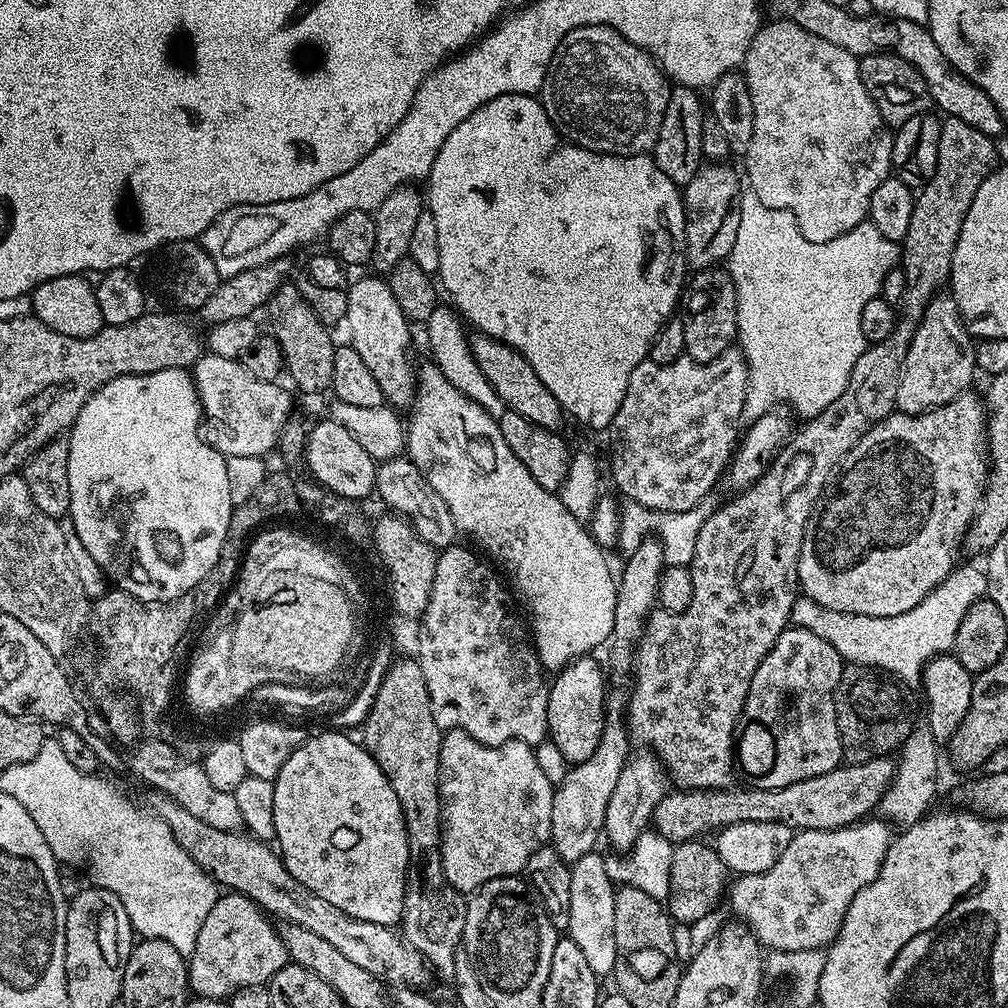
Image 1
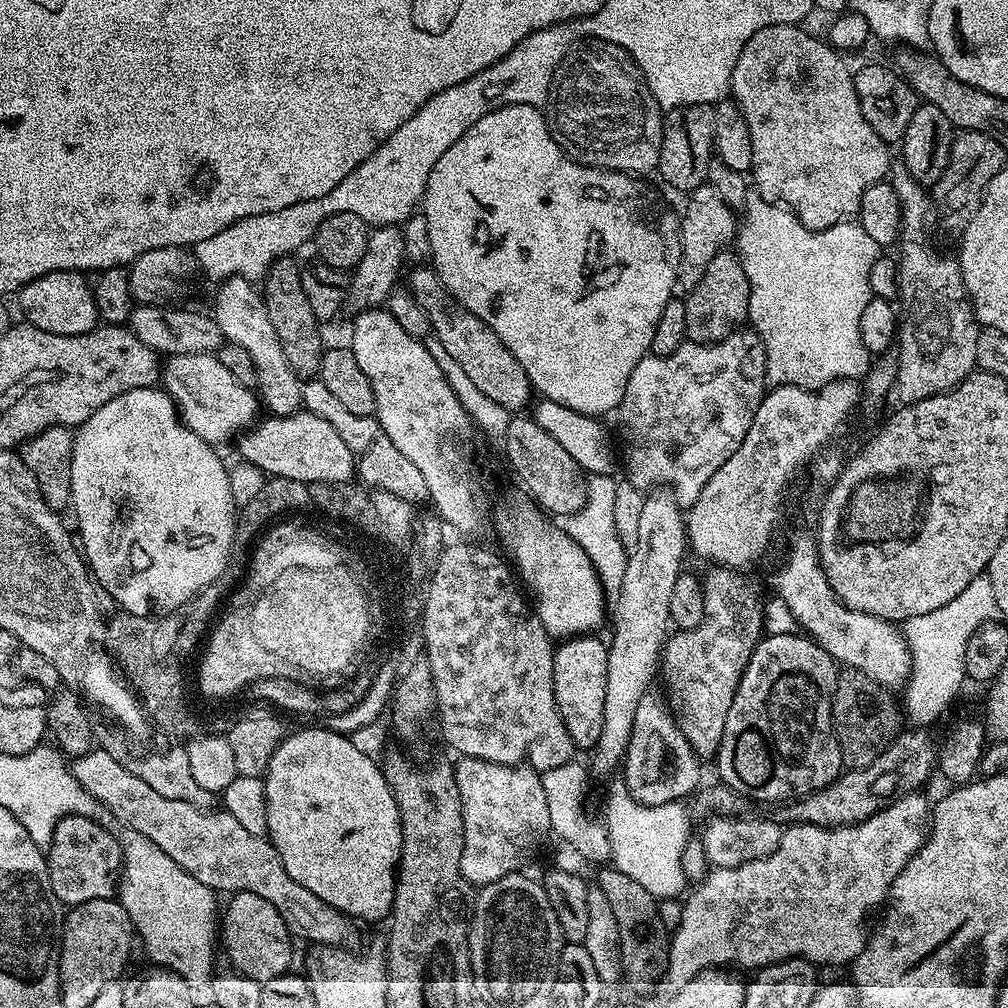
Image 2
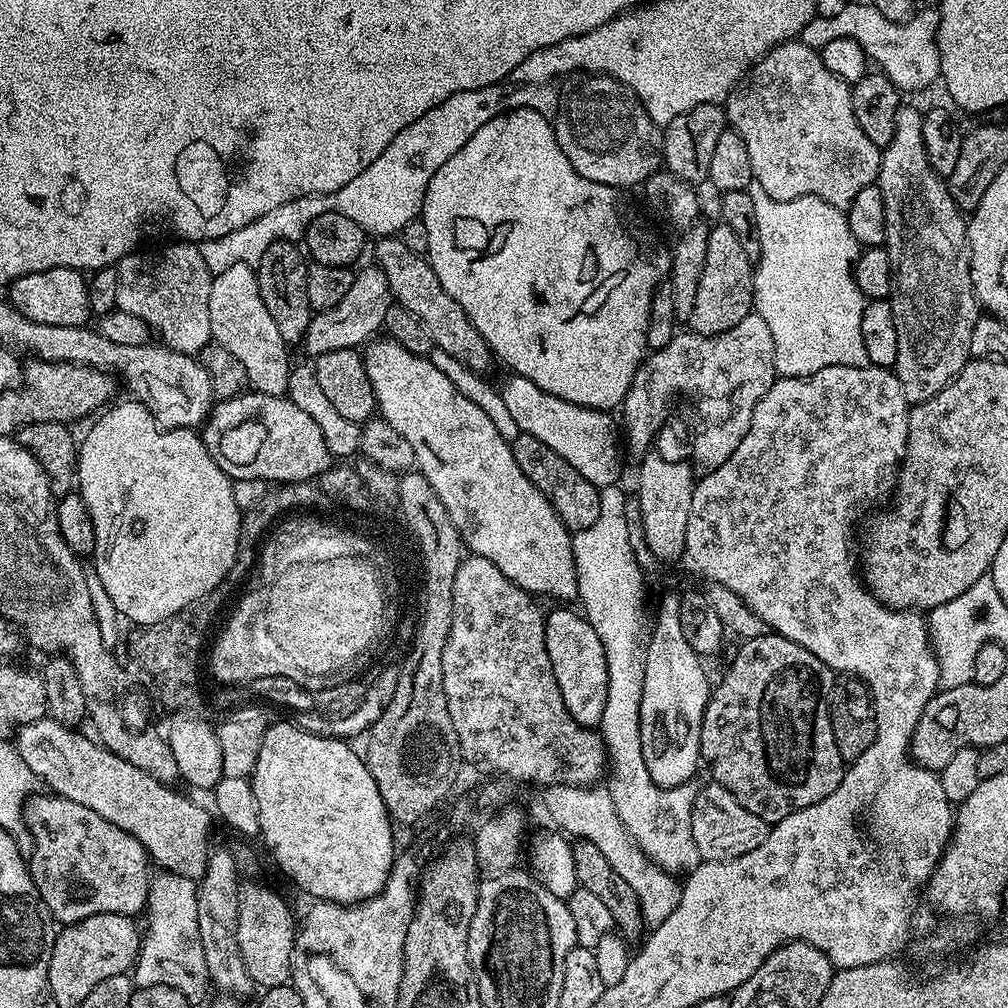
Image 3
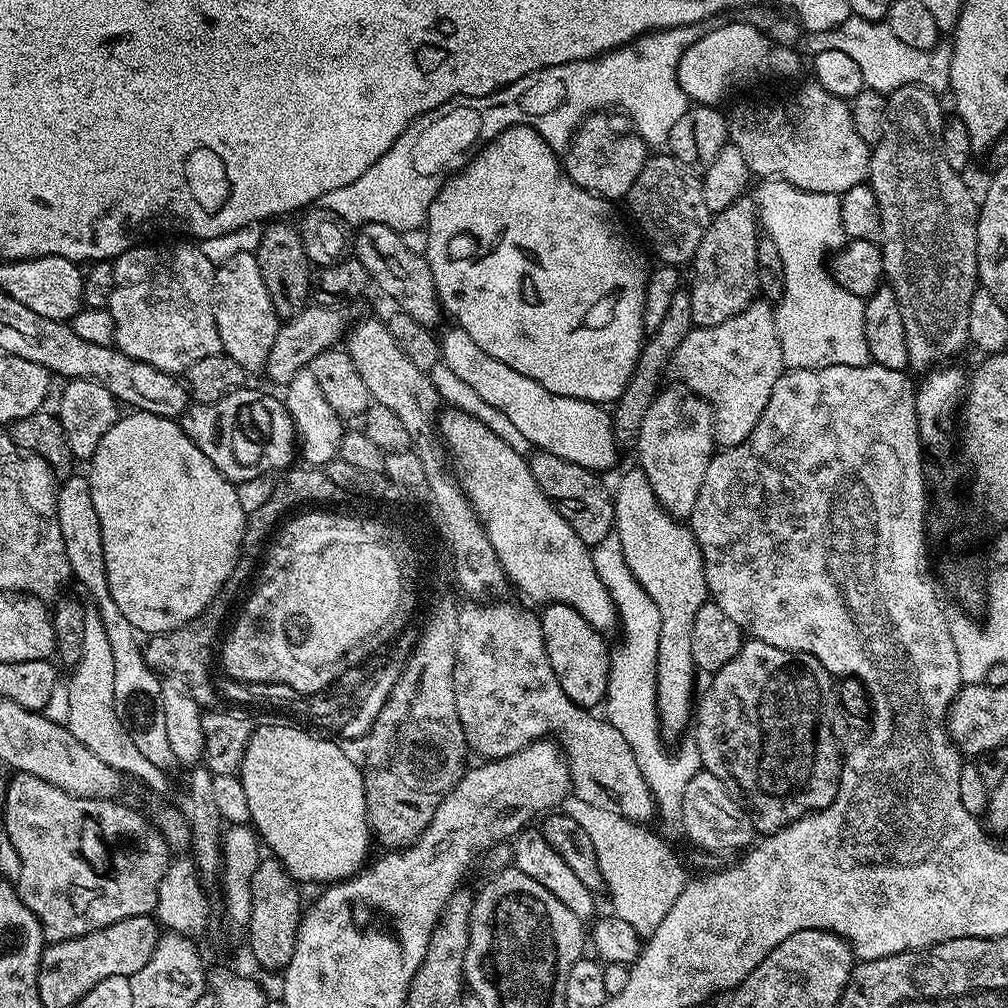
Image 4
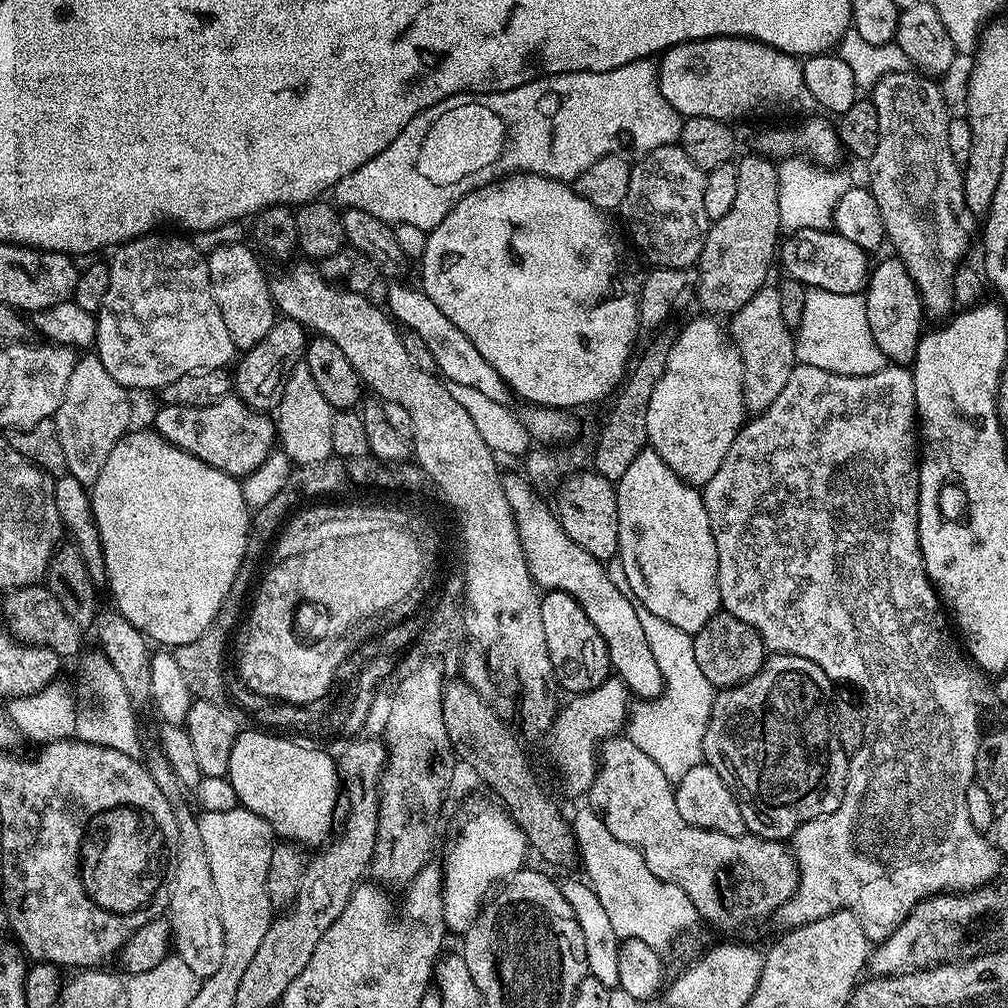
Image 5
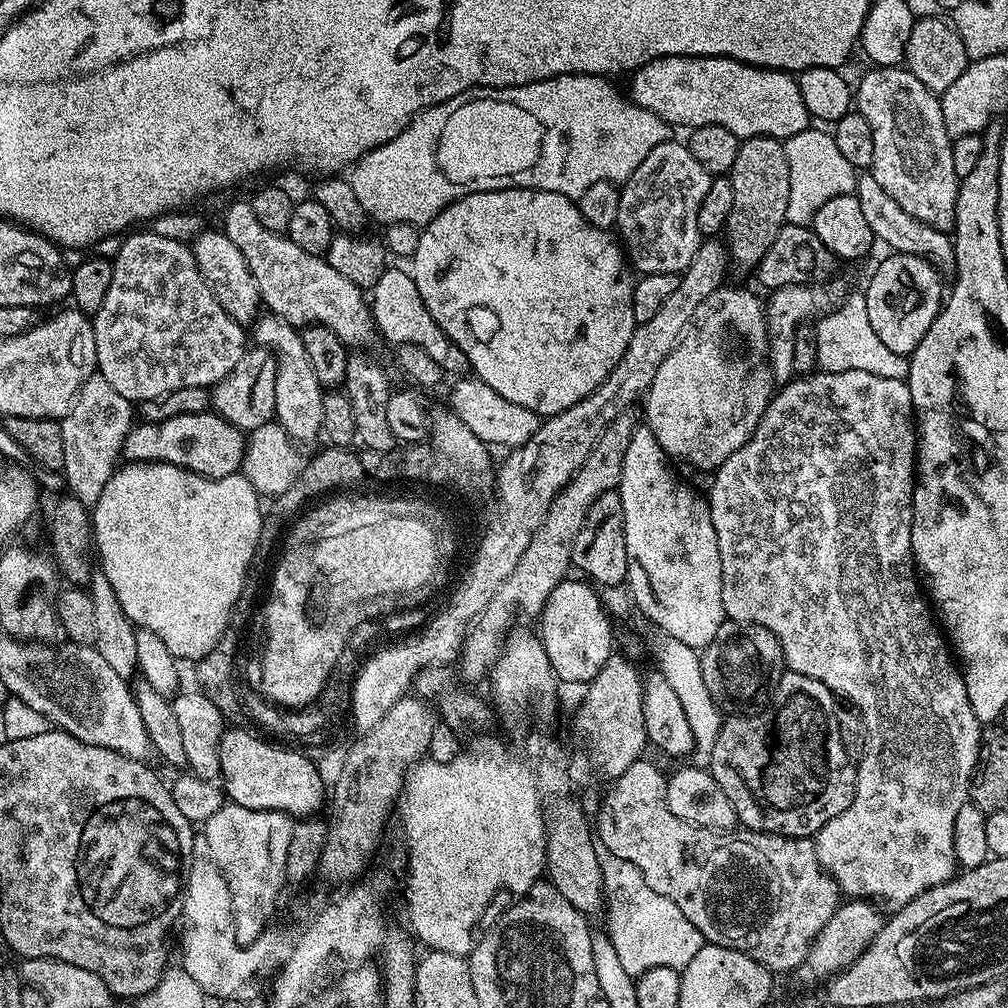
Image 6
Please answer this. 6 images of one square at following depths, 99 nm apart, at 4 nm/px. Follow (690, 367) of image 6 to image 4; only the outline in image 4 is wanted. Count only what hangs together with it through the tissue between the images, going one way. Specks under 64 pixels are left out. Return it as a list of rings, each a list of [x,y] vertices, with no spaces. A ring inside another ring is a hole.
[[[667,388],[653,399],[650,410],[646,410],[634,448],[640,451],[638,467],[646,474],[658,502],[672,516],[688,518],[694,510],[694,502],[698,502],[698,490],[702,490],[706,466],[710,466],[717,447],[716,433],[707,400]]]

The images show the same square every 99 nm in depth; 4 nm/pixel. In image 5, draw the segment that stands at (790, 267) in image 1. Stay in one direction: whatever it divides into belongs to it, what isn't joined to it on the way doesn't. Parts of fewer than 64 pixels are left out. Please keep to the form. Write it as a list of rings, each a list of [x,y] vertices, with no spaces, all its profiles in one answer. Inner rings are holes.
[[[789,156],[776,164],[778,174],[778,214],[780,227],[789,233],[803,228],[832,228],[834,206],[838,206],[838,198],[853,187],[851,180],[844,172],[831,172],[828,166],[821,166],[803,156]],[[813,288],[805,291],[806,304],[802,306],[801,324],[794,329],[797,361],[806,366],[818,366],[818,370],[826,370],[843,376],[865,376],[878,374],[889,367],[890,361],[878,350],[878,342],[874,342],[874,334],[870,334],[870,322],[866,322],[866,302],[863,295],[843,296],[830,294],[826,290]]]

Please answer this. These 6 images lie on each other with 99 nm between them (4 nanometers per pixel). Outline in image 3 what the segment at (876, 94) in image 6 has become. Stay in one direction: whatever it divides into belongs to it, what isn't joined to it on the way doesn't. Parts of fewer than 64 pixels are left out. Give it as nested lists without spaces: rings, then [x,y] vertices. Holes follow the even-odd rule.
[[[902,106],[894,122],[894,134],[880,153],[880,172],[876,183],[882,190],[882,206],[886,206],[886,238],[883,247],[890,254],[892,271],[892,309],[898,330],[898,358],[894,371],[909,405],[921,404],[942,390],[970,359],[970,334],[982,309],[972,289],[968,220],[954,202],[945,177],[939,176],[924,145],[924,117],[921,109]]]

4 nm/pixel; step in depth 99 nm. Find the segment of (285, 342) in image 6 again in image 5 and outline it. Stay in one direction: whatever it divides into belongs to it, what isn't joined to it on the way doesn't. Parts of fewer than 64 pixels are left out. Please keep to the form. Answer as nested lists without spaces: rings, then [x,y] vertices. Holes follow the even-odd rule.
[[[303,362],[284,381],[280,389],[280,404],[274,410],[274,423],[278,437],[279,451],[285,452],[293,465],[321,464],[332,456],[330,446],[330,422],[334,409],[318,390],[310,370]]]

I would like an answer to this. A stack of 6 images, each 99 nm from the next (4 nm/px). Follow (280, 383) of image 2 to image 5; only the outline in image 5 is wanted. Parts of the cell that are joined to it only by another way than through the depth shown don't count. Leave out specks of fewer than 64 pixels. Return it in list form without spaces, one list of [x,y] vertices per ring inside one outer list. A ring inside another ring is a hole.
[[[244,242],[223,244],[206,256],[214,302],[218,302],[222,310],[222,322],[226,322],[226,330],[230,330],[237,350],[253,348],[270,334],[278,319],[278,309],[268,289],[269,277],[264,276],[259,258],[246,245]]]

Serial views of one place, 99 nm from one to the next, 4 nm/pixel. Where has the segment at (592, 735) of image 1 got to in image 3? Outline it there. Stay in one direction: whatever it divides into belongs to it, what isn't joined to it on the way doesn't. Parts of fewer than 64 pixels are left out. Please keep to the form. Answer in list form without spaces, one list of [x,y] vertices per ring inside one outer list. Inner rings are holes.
[[[556,606],[552,613],[549,611],[544,617],[546,654],[550,654],[550,666],[554,670],[562,702],[566,702],[566,710],[570,710],[570,718],[587,728],[596,728],[602,718],[602,710],[606,710],[606,650],[594,626],[590,626],[587,615],[579,616],[568,608],[571,607]]]

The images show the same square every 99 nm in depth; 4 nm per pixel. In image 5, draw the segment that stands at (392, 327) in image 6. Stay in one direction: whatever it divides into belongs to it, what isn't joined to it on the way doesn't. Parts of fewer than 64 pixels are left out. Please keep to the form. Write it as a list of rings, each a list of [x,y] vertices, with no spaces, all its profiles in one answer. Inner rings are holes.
[[[406,284],[394,285],[388,292],[386,311],[401,329],[418,334],[419,338],[426,342],[439,375],[444,380],[458,382],[462,386],[474,386],[474,390],[482,390],[483,396],[491,398],[493,402],[509,403],[510,389],[498,374],[498,370],[494,370],[482,358],[482,354],[478,354],[474,342],[470,342],[470,338],[466,338],[466,334],[462,334],[462,330],[458,330],[458,326],[454,326],[454,322],[450,322],[450,318],[446,318],[446,314],[442,314],[442,310],[438,310],[438,306],[434,306],[434,302],[430,302],[430,298],[419,287],[410,288]]]

